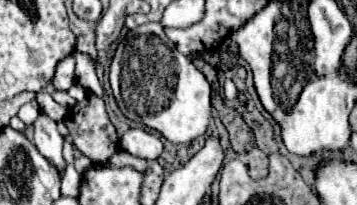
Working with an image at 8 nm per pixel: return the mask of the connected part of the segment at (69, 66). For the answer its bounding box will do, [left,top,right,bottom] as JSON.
[52,52,76,92]

